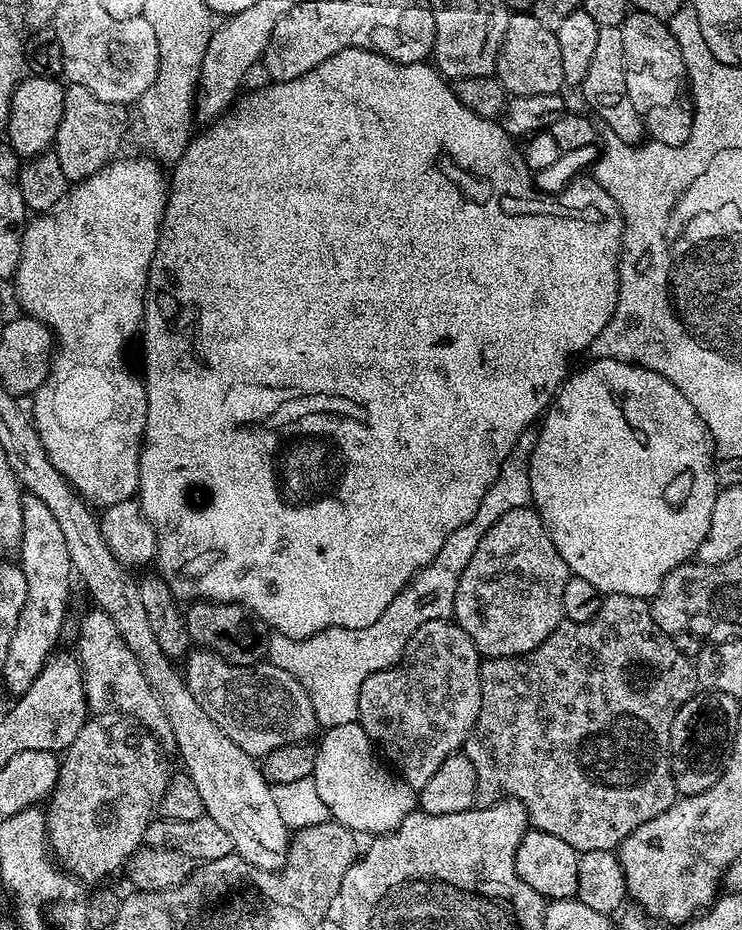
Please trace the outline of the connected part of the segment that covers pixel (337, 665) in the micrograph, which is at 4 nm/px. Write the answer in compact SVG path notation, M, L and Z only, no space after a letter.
M529 430L521 434L514 450L510 450L510 454L506 454L506 462L502 462L502 470L498 470L498 478L494 482L494 486L490 486L490 490L486 490L486 498L482 498L482 506L478 506L474 518L470 518L470 522L466 522L466 526L454 530L454 534L450 534L450 538L446 538L442 550L438 550L434 559L403 588L398 594L398 598L394 598L394 602L390 602L390 606L386 606L386 614L382 614L382 618L378 618L378 622L374 622L374 626L366 626L362 630L328 628L325 632L320 632L317 636L311 636L305 640L286 638L279 634L267 637L267 663L278 666L278 670L286 670L286 674L290 674L302 685L314 706L316 722L321 729L327 730L334 726L357 723L358 694L362 690L362 682L366 682L366 678L370 678L370 674L381 672L390 665L397 664L406 650L406 642L410 642L410 638L414 634L414 630L418 630L418 626L435 620L446 620L452 616L454 594L458 594L458 582L462 578L462 570L466 570L470 558L474 558L474 550L478 550L478 542L482 542L482 534L486 534L486 530L490 530L490 526L494 526L494 522L498 522L498 518L502 518L502 514L507 514L509 510L527 508L532 504L528 463L535 445L535 431Z

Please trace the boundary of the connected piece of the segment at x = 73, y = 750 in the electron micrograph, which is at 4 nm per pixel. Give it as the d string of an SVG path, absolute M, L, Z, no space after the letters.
M104 714L93 715L84 723L82 730L78 730L78 738L74 738L69 748L64 749L56 789L46 804L51 855L63 871L88 886L107 881L104 879L119 868L121 871L144 844L144 835L157 815L170 779L168 764L160 753L161 741L131 719L108 719L112 718Z

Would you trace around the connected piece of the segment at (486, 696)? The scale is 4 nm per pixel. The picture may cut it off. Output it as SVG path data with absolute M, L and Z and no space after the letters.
M626 594L605 595L602 610L590 618L590 622L574 622L564 620L553 630L550 638L542 642L534 650L521 656L485 659L480 666L480 689L482 690L482 706L478 710L478 718L474 722L472 732L462 749L464 755L474 762L474 774L478 774L478 790L476 799L487 806L505 798L517 800L528 812L529 825L537 832L554 834L554 838L562 838L562 842L570 842L579 853L592 850L613 851L619 849L620 843L638 826L650 822L650 818L658 818L662 810L675 804L678 793L672 777L672 723L678 710L691 697L696 695L695 663L674 646L672 637L654 622L652 605L643 596L627 596Z

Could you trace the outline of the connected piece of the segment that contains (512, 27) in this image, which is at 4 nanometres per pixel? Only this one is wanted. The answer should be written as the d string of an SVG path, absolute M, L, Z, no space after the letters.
M531 11L509 15L506 38L500 47L494 75L502 82L509 97L559 93L565 83L562 78L562 54L558 50L555 31L542 26Z

